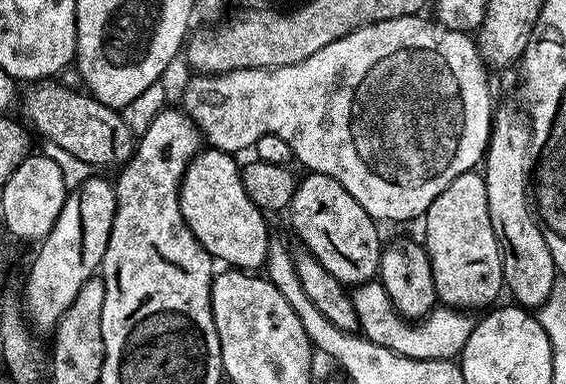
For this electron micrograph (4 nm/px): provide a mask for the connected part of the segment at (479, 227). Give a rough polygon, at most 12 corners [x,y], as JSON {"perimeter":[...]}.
{"perimeter":[[458,175],[422,224],[437,298],[491,306],[505,283],[483,176]]}

